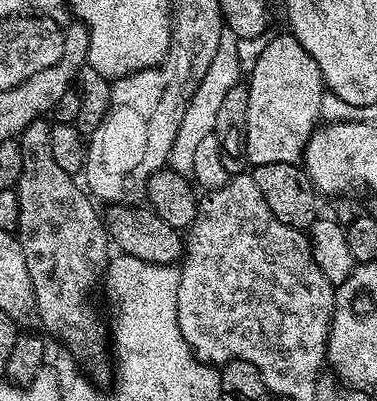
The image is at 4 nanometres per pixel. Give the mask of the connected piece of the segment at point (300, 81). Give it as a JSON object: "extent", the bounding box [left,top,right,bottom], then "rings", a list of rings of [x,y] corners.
{"extent":[245,33,326,166],"rings":[[[291,33],[270,40],[255,54],[251,67],[250,81],[246,83],[249,91],[245,119],[247,162],[251,166],[297,164],[305,156],[307,141],[321,120],[326,88],[320,67]]]}

